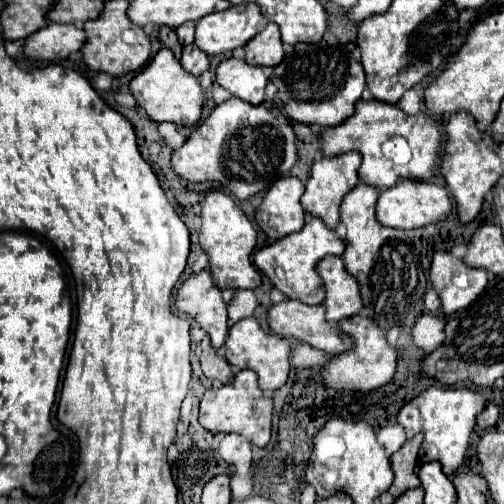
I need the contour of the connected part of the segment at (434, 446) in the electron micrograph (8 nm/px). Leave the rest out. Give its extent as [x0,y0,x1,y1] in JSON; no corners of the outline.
[396,386,486,476]

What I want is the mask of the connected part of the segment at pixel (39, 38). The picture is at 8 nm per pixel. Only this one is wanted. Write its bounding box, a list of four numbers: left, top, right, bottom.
[24,24,86,62]

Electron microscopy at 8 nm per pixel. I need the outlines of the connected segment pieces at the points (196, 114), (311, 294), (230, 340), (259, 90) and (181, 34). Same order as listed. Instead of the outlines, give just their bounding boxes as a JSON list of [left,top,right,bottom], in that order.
[[130,48,204,126],[254,218,344,304],[224,318,290,390],[216,58,268,106],[176,22,194,46]]

